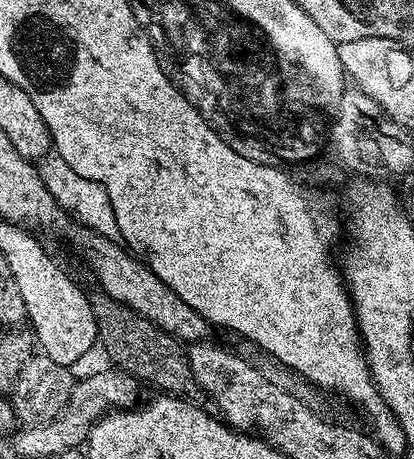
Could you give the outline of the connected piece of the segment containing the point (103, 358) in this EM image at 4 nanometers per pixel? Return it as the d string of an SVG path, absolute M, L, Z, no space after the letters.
M99 290L89 300L96 318L96 338L90 349L68 366L73 379L82 381L97 374L119 370L130 373L142 382L148 381L158 386L158 390L167 395L178 396L189 402L201 399L200 387L190 370L187 349L181 341Z

